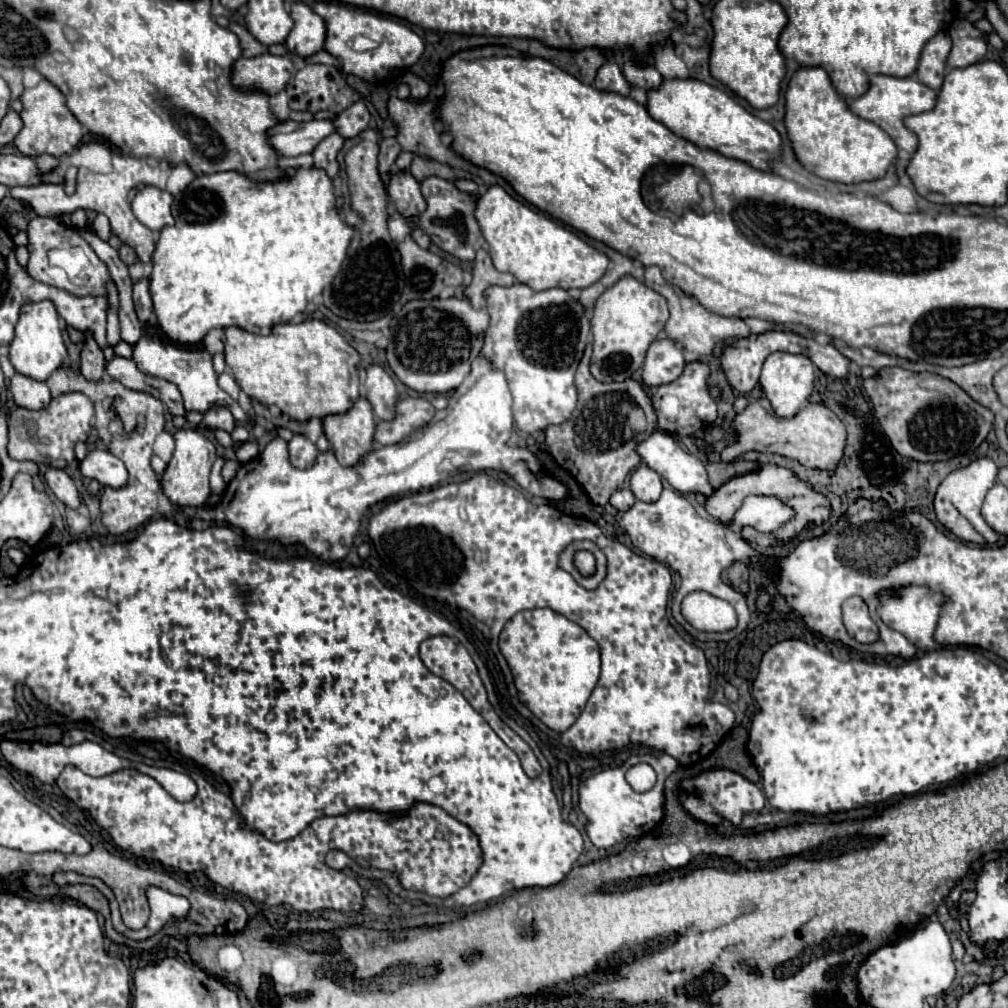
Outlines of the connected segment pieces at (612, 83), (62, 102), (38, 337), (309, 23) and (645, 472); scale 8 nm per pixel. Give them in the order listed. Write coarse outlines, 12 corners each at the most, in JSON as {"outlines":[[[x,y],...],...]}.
{"outlines":[[[616,61],[598,69],[594,87],[630,93],[630,83]],[[48,79],[24,89],[24,155],[54,157],[78,147],[84,127]],[[54,303],[22,305],[10,363],[46,381],[66,347]],[[308,3],[292,5],[290,53],[310,57],[324,47],[326,23]],[[640,465],[630,477],[636,499],[652,503],[662,493],[656,471]]]}

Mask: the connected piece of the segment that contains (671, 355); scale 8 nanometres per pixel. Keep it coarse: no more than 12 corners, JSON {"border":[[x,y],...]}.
{"border":[[672,339],[654,341],[642,381],[672,383],[684,369],[684,351]]}

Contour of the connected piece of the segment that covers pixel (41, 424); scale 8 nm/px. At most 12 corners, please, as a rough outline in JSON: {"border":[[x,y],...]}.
{"border":[[82,393],[46,409],[16,407],[8,453],[66,469],[88,439],[94,405]]}

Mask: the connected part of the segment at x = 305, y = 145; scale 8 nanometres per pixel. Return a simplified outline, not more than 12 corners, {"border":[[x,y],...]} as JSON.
{"border":[[284,121],[268,131],[284,157],[312,153],[334,121]]}

